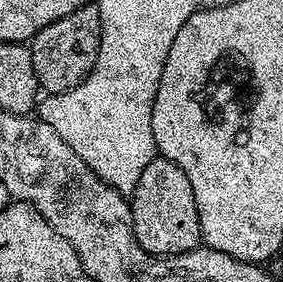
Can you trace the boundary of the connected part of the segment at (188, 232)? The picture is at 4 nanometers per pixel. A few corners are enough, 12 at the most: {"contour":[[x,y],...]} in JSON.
{"contour":[[159,156],[130,195],[151,254],[201,245],[194,188]]}

